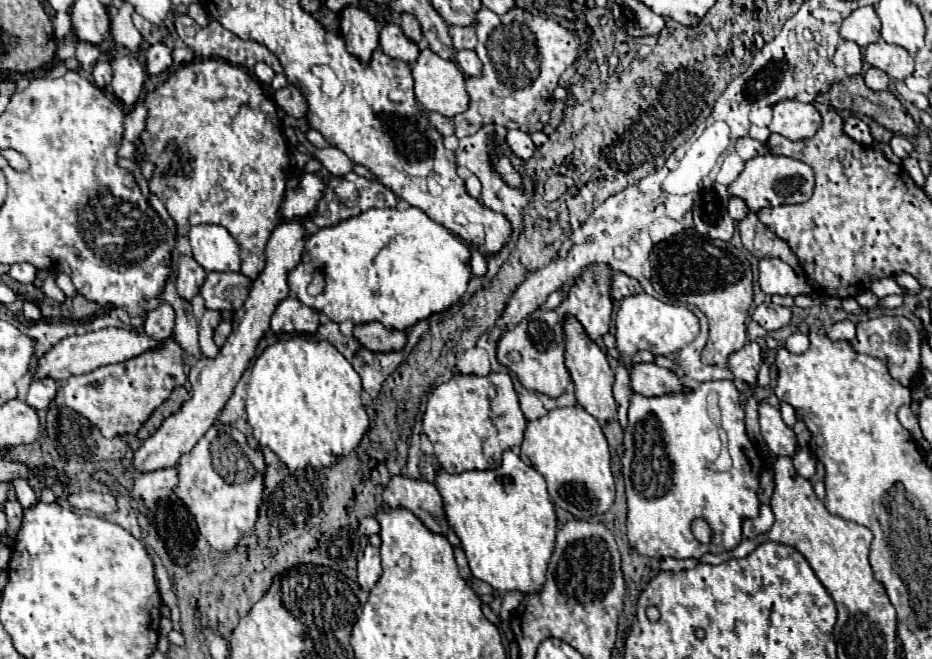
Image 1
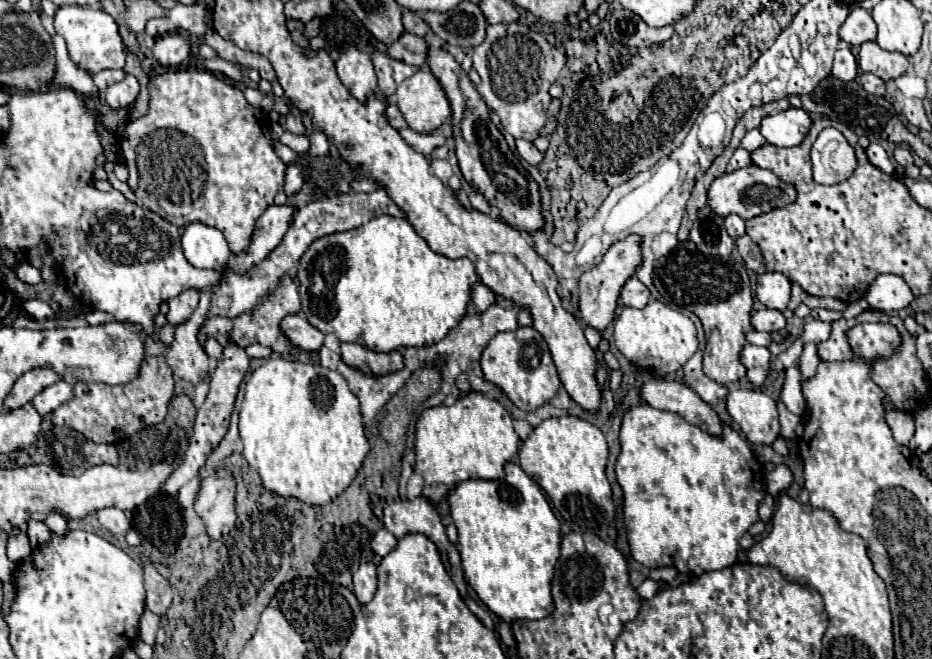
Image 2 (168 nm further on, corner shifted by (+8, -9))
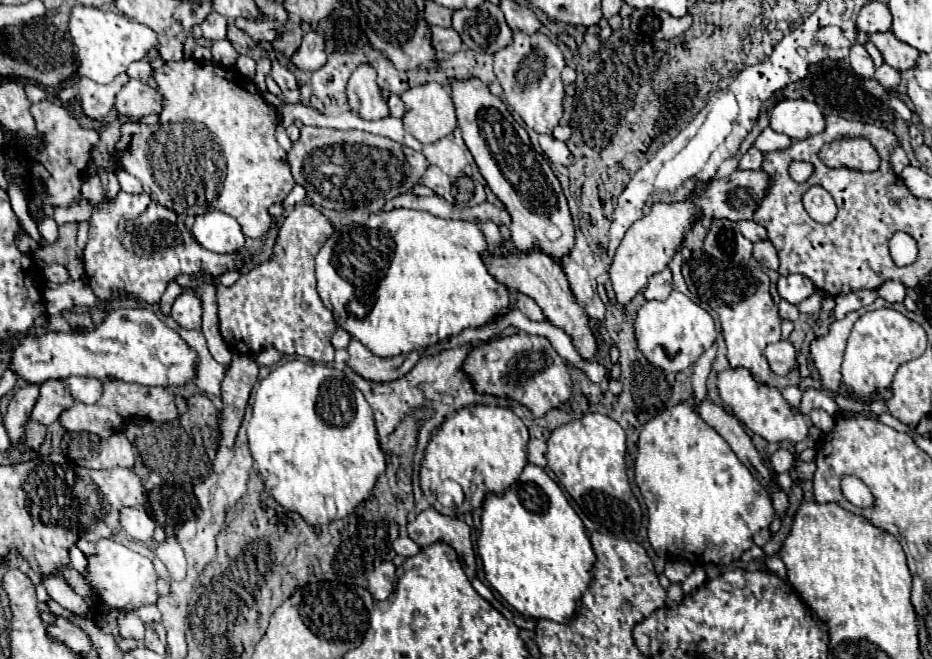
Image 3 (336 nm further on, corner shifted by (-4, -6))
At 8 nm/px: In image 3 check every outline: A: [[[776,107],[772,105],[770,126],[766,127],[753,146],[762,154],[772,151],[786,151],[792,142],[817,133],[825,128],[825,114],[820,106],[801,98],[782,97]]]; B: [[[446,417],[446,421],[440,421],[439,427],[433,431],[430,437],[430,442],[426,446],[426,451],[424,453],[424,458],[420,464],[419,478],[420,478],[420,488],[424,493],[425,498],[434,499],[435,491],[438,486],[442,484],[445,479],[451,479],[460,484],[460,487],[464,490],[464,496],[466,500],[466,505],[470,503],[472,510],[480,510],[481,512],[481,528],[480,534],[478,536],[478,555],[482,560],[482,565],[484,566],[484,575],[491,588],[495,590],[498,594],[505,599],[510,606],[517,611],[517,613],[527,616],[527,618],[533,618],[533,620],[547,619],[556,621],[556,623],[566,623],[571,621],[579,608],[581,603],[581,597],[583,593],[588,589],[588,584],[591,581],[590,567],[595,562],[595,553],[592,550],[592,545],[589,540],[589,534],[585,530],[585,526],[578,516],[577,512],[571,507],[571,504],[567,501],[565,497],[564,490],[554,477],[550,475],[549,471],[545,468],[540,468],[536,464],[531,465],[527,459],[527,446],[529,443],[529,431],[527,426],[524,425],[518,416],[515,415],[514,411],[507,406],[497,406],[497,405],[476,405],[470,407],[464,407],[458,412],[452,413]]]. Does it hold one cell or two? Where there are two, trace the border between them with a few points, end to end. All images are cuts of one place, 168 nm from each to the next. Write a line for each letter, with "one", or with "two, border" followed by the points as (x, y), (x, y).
A: two, border (768, 126), (783, 132), (793, 141)
B: two, border (528, 462), (523, 467), (519, 476), (500, 494), (490, 492), (483, 499), (480, 509)

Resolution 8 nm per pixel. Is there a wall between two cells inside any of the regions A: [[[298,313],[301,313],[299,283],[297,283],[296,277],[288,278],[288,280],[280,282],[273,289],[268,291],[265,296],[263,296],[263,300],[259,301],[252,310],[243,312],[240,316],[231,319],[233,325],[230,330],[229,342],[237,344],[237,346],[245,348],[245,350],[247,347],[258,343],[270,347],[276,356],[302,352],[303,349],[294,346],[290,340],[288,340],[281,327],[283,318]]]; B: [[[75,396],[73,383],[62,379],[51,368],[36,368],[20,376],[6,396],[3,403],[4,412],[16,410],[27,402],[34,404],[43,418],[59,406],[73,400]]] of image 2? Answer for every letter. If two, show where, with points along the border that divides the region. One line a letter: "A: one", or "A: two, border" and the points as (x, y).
A: one
B: two, border (61, 379), (44, 387), (31, 401)

